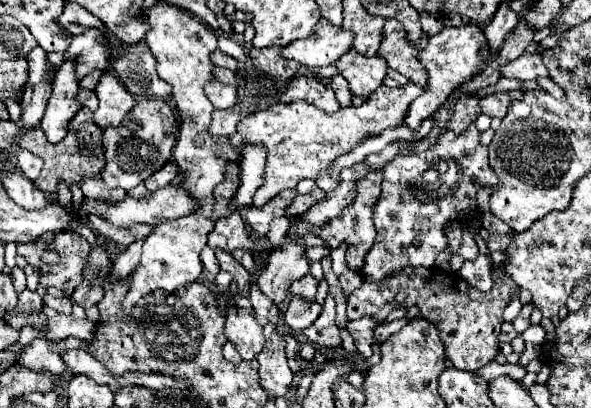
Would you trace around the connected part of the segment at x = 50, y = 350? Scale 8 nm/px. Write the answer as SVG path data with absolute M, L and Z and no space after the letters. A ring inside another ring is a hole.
M69 336L63 342L51 344L47 340L33 340L31 344L25 346L25 350L21 352L21 358L17 360L23 366L31 366L31 370L55 370L55 374L63 374L65 372L65 362L61 358L63 352L79 348L83 340Z

